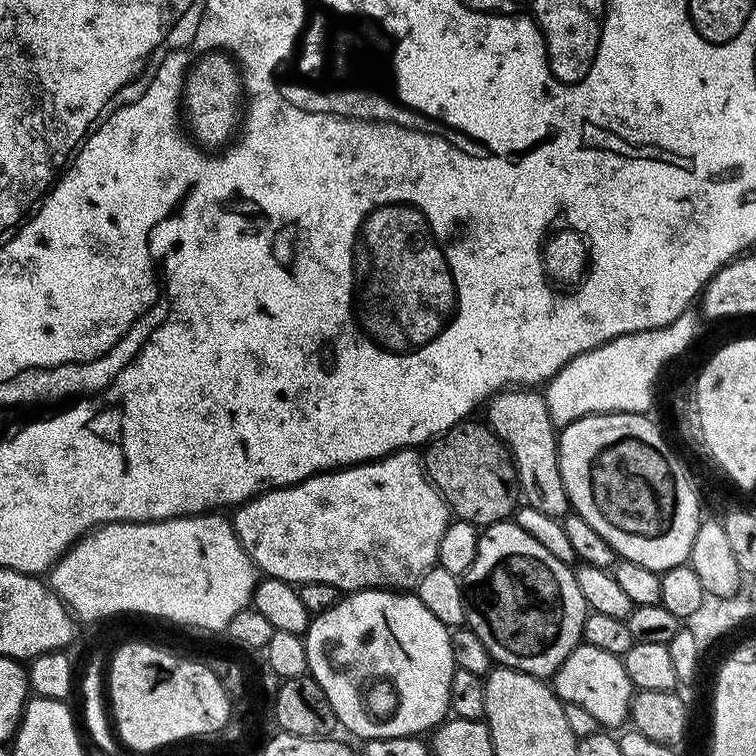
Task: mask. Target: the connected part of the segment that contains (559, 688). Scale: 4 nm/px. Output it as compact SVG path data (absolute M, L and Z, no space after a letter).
M581 642L570 658L562 662L550 684L564 704L584 707L596 719L597 725L605 729L619 729L619 724L629 719L634 689L624 669L624 661L614 654L606 654L606 650L598 650L598 646Z

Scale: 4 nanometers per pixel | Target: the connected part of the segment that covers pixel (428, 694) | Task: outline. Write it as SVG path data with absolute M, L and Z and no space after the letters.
M369 590L367 592L354 592L345 595L328 612L321 612L311 617L308 630L303 635L306 646L306 658L308 659L308 672L313 680L322 686L326 698L330 698L330 706L334 706L339 727L352 728L356 736L362 736L365 741L372 739L398 738L399 736L417 736L428 734L435 729L437 724L443 724L449 715L450 709L450 682L455 674L457 666L452 653L451 642L452 632L445 624L438 622L426 606L415 594L405 594L400 590Z

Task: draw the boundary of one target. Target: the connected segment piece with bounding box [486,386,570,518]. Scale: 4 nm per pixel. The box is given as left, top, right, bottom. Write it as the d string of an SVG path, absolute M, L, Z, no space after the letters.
M512 386L501 390L487 401L486 423L510 450L516 461L516 473L520 479L520 491L527 507L542 510L557 518L569 515L570 505L566 486L560 473L560 449L558 447L558 425L553 422L550 410L539 391L524 386Z

